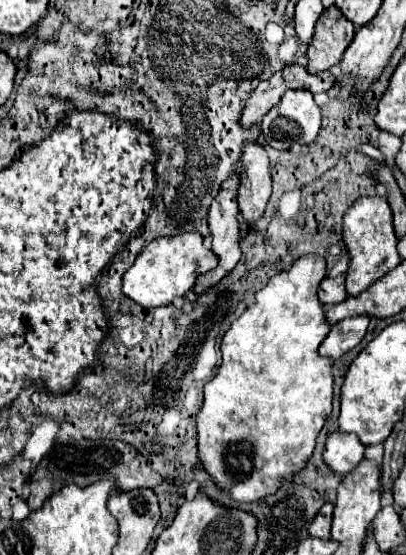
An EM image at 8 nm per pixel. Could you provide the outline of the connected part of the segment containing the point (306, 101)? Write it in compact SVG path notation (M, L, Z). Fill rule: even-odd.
M285 91L281 103L261 121L265 143L273 149L289 149L295 143L311 143L321 127L321 111L309 91Z

